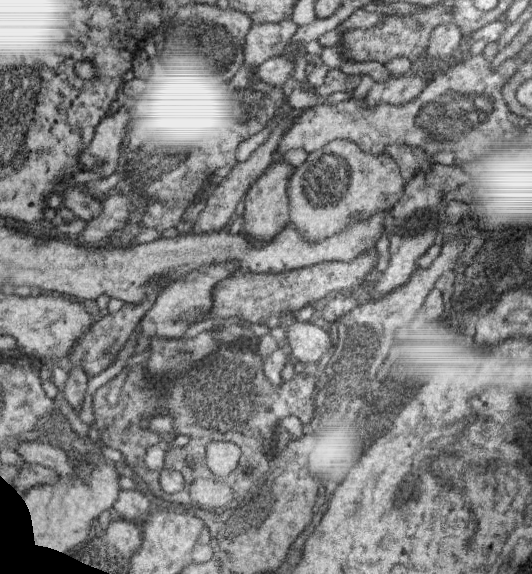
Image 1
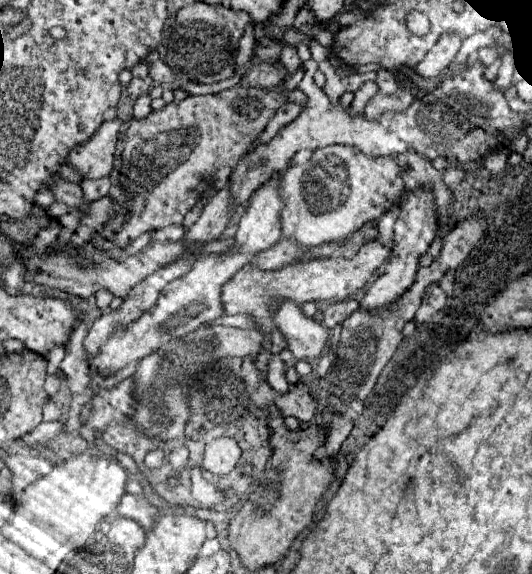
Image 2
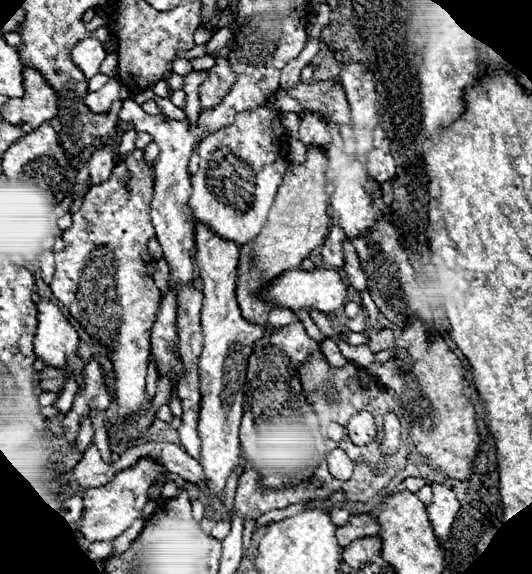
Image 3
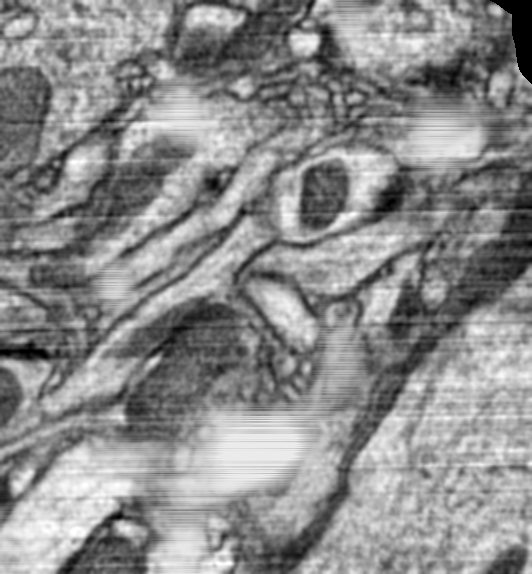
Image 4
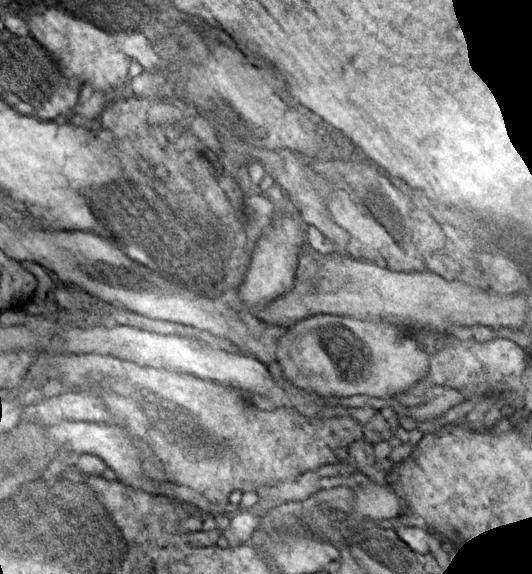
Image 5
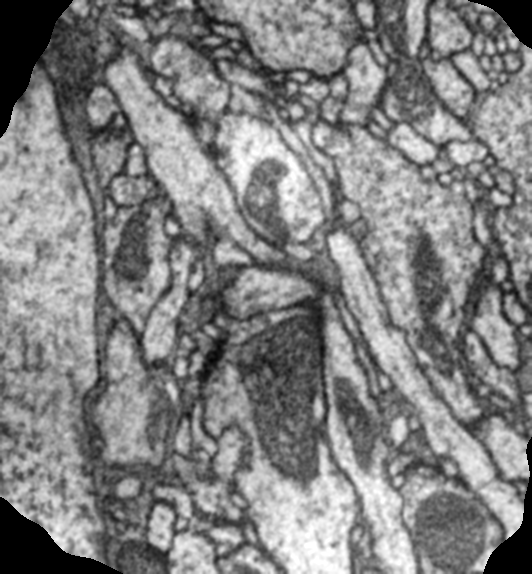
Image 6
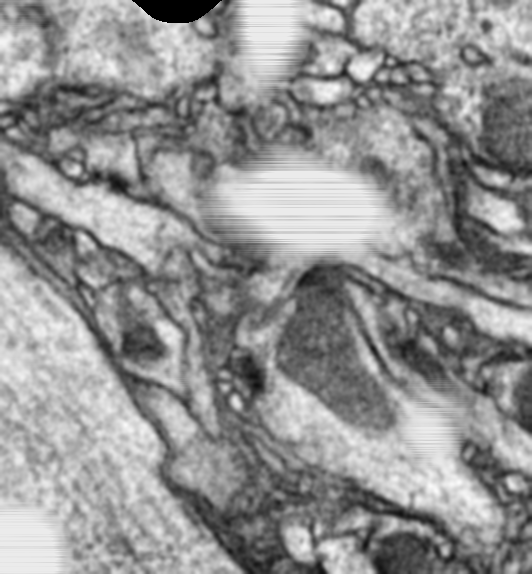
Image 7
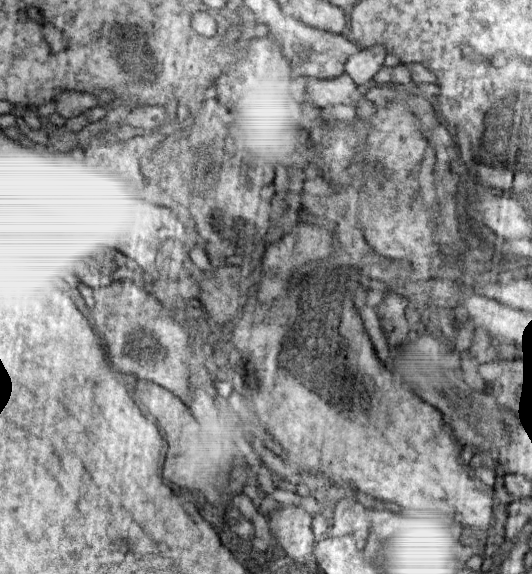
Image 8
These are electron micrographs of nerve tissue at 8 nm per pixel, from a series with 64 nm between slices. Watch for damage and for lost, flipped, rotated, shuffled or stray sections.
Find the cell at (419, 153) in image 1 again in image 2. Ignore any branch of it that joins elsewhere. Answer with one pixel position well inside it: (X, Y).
(417, 172)

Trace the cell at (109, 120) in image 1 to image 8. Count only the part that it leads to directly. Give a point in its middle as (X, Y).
(506, 218)

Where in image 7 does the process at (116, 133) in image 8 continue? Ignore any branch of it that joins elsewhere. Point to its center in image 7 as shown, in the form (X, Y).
(169, 131)

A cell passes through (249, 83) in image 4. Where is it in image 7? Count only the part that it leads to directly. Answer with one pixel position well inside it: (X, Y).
(326, 93)

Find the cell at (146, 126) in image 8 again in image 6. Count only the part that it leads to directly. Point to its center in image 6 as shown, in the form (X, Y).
(296, 112)

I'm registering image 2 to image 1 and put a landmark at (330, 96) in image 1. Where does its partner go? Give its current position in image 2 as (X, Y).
(330, 96)

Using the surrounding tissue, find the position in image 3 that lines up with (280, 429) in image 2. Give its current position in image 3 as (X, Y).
(383, 369)

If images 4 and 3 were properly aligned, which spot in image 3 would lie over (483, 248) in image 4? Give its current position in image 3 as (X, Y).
(378, 97)

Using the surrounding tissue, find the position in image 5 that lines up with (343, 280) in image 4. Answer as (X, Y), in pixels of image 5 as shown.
(340, 268)

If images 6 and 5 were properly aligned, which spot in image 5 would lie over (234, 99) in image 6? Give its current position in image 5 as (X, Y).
(431, 382)

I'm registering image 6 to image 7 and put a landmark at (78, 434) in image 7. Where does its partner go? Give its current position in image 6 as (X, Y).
(29, 315)

